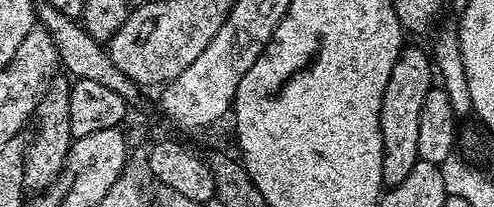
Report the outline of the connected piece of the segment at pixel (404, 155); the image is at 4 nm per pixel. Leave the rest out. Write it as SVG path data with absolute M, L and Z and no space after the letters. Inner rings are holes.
M411 44L400 51L398 60L390 72L390 80L386 84L386 92L382 96L382 112L380 127L382 128L382 180L385 187L397 186L406 180L410 168L420 161L418 156L418 123L422 113L422 100L426 100L426 92L434 85L434 62L424 50Z

